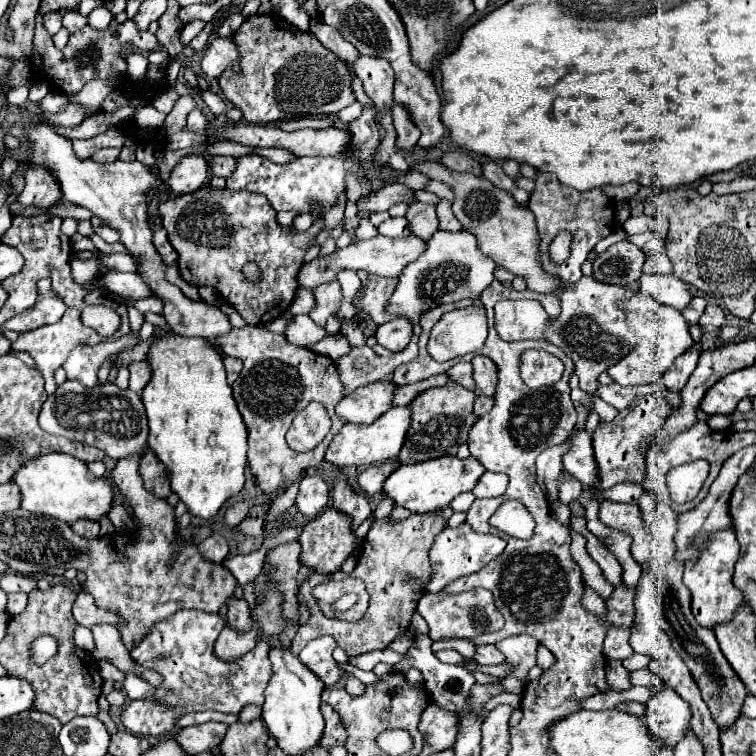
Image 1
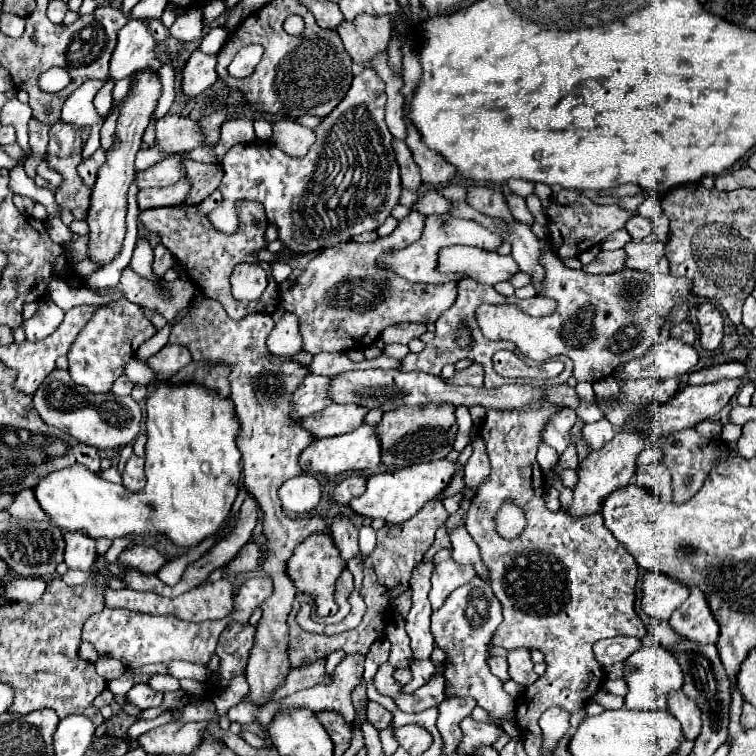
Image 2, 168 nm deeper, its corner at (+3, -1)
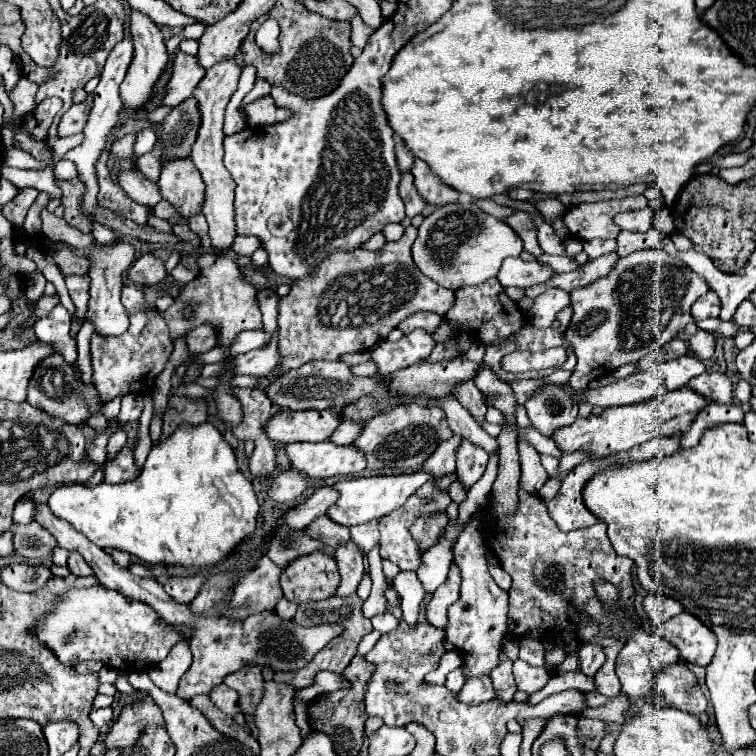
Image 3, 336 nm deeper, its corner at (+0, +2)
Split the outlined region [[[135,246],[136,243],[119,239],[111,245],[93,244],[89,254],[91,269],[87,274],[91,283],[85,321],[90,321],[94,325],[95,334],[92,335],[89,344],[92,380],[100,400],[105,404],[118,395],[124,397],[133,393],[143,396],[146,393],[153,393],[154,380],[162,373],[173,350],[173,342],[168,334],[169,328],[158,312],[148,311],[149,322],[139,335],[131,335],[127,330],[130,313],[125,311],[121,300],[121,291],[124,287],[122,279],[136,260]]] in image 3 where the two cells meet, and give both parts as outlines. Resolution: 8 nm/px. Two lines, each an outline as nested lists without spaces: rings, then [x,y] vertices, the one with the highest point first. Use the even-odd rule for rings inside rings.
[[[120,239],[111,245],[93,244],[91,246],[91,253],[89,254],[91,269],[87,273],[91,283],[85,321],[90,321],[94,325],[95,334],[104,337],[120,336],[129,328],[130,313],[125,311],[122,304],[121,291],[124,287],[123,276],[137,257],[137,253],[134,255],[135,246],[136,243],[124,242]]]
[[[148,311],[149,322],[139,335],[131,335],[126,330],[123,335],[104,337],[93,334],[90,340],[90,358],[93,369],[92,380],[103,403],[112,401],[118,395],[129,393],[146,395],[153,393],[154,380],[166,365],[172,354],[173,342],[168,334],[168,326],[158,312]]]

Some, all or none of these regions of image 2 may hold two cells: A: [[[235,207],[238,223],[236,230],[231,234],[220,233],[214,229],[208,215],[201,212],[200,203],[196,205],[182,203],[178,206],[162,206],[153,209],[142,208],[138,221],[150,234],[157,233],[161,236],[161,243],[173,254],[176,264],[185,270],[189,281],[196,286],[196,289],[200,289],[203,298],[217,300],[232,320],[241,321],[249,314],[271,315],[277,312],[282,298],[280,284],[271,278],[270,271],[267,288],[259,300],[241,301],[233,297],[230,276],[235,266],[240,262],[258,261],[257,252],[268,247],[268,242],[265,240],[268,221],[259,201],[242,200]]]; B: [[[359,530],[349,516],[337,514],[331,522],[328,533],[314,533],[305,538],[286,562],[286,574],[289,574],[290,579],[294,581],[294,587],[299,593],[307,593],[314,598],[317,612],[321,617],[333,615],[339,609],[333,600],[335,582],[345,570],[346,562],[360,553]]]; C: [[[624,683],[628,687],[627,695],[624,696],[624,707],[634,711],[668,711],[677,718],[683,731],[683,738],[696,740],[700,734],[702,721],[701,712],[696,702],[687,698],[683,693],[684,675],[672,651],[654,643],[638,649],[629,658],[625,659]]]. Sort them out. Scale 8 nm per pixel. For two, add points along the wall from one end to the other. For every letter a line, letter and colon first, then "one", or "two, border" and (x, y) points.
A: one
B: two, border (330, 532), (333, 545), (345, 562)
C: two, border (681, 691), (674, 690), (668, 696), (668, 710)

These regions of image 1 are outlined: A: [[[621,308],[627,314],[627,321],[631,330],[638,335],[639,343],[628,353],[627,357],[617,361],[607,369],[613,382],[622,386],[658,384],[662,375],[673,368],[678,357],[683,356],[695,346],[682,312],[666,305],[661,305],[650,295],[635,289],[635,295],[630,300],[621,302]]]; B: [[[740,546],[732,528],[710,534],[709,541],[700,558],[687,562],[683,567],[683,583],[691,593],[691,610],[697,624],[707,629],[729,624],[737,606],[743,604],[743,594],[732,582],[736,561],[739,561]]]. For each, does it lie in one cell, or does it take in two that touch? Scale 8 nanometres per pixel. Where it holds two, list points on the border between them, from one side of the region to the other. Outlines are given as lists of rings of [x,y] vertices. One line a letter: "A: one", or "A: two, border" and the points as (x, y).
A: one
B: one

